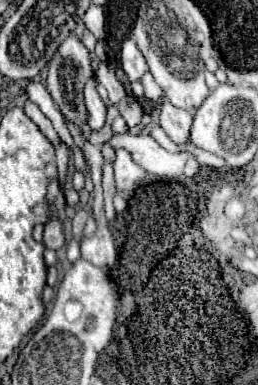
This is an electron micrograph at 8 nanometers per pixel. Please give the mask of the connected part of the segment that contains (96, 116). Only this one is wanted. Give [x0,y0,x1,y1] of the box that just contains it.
[83,76,105,130]

